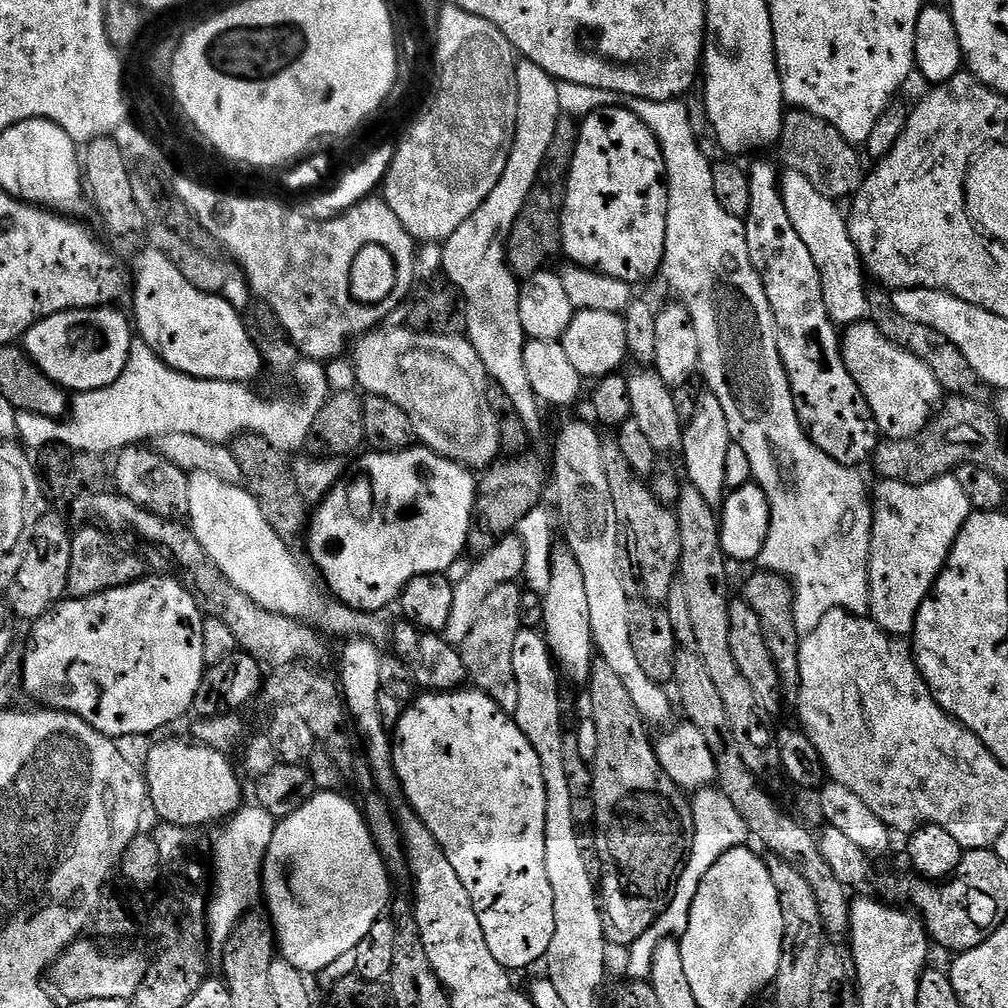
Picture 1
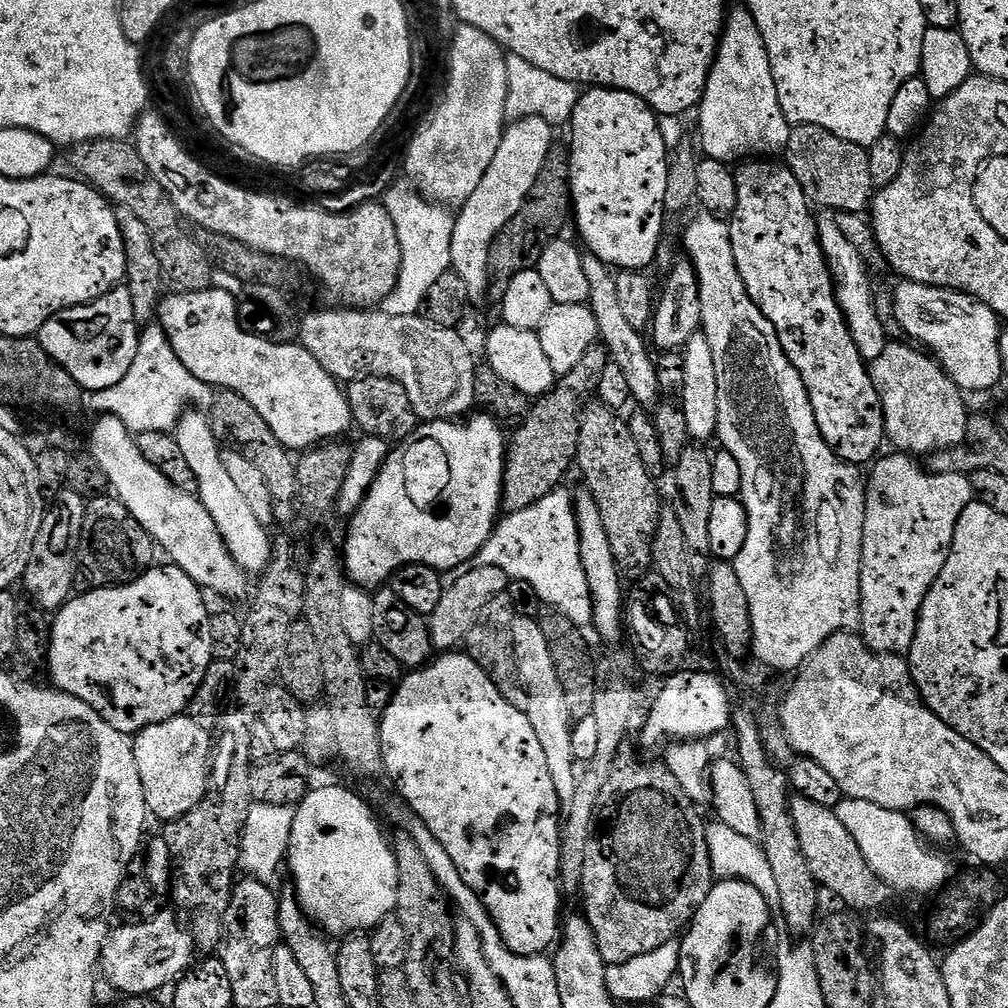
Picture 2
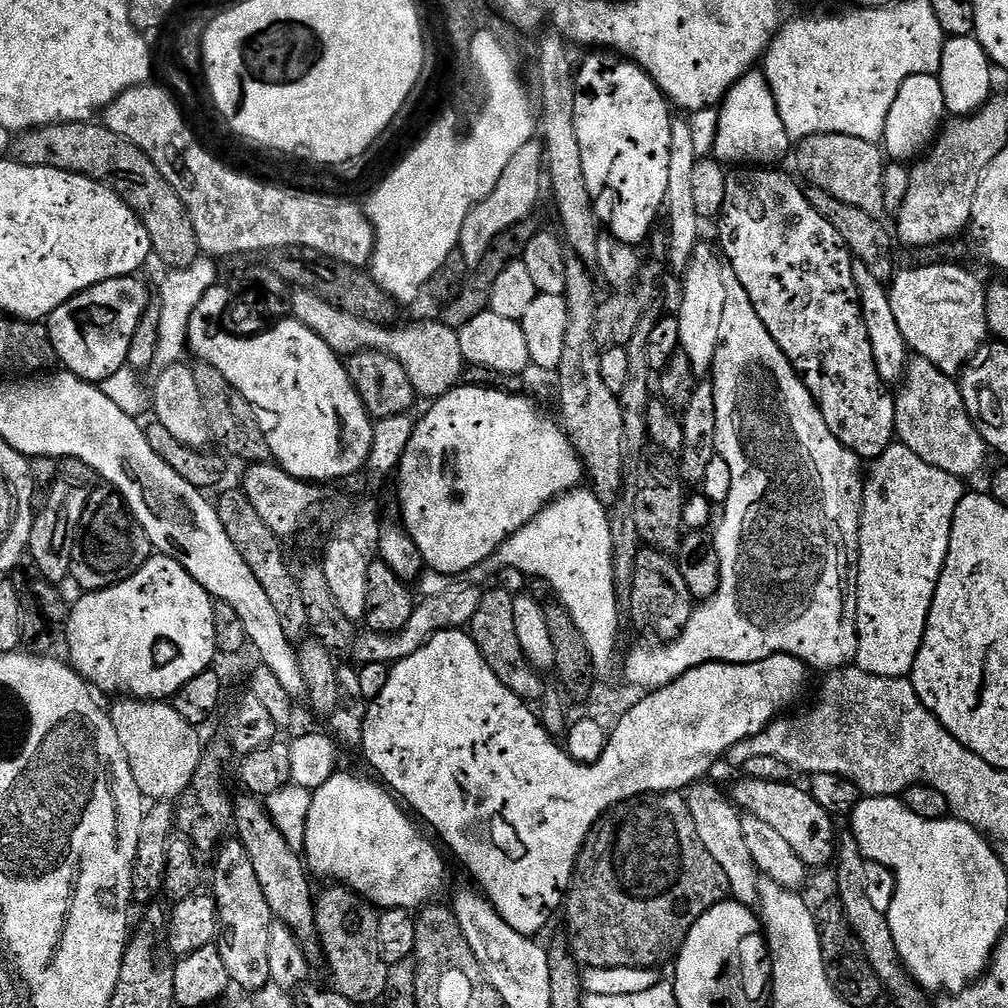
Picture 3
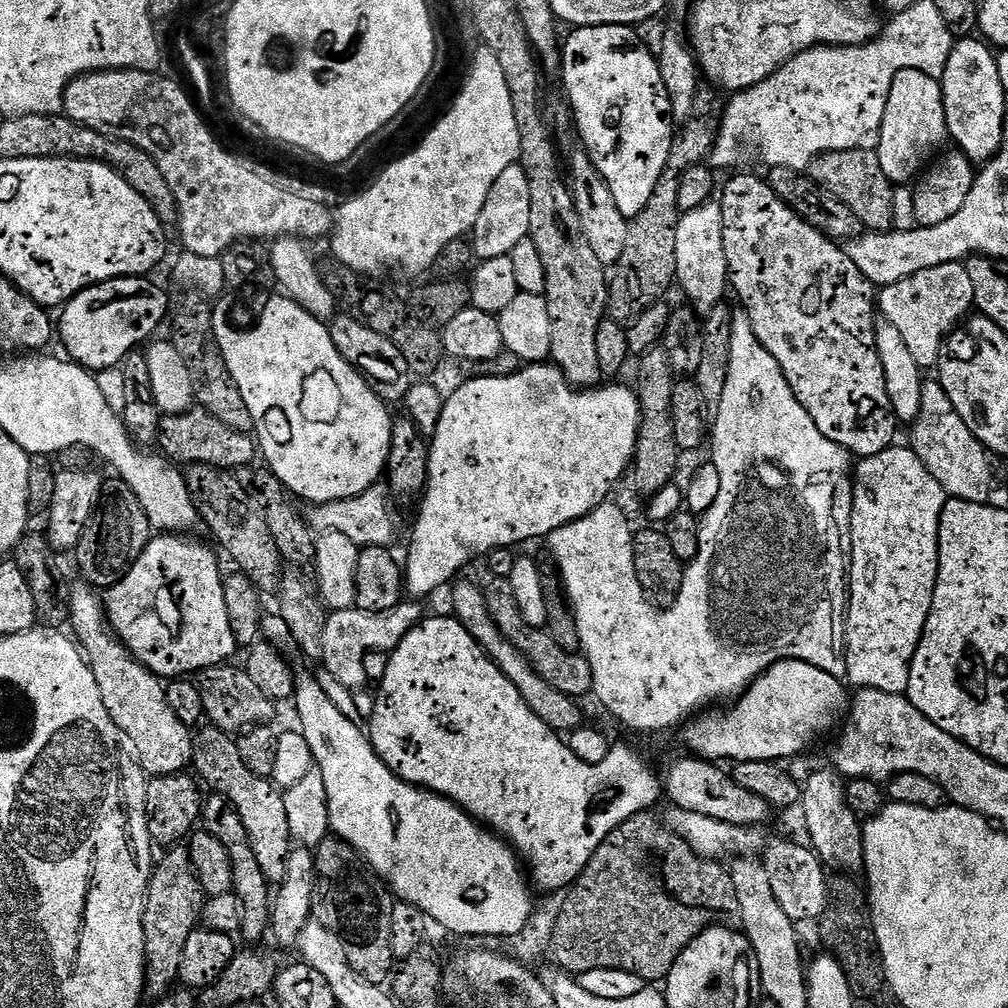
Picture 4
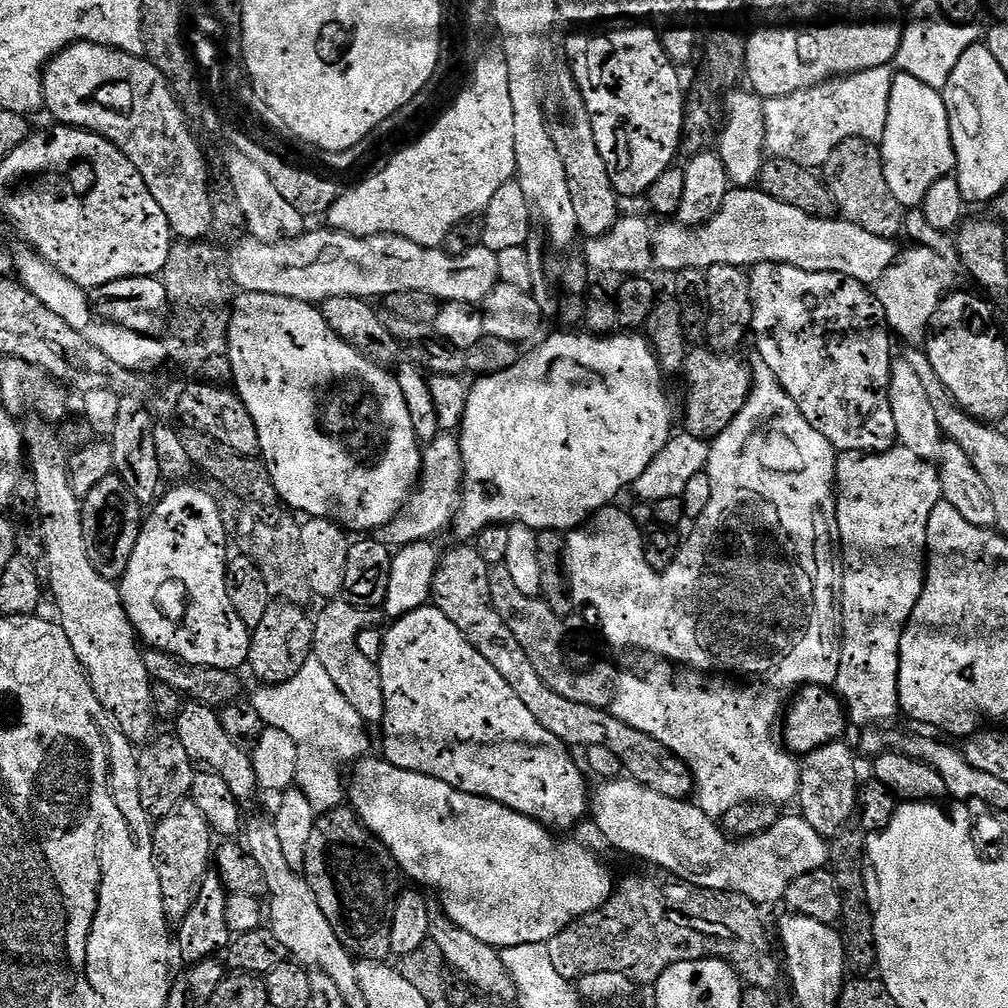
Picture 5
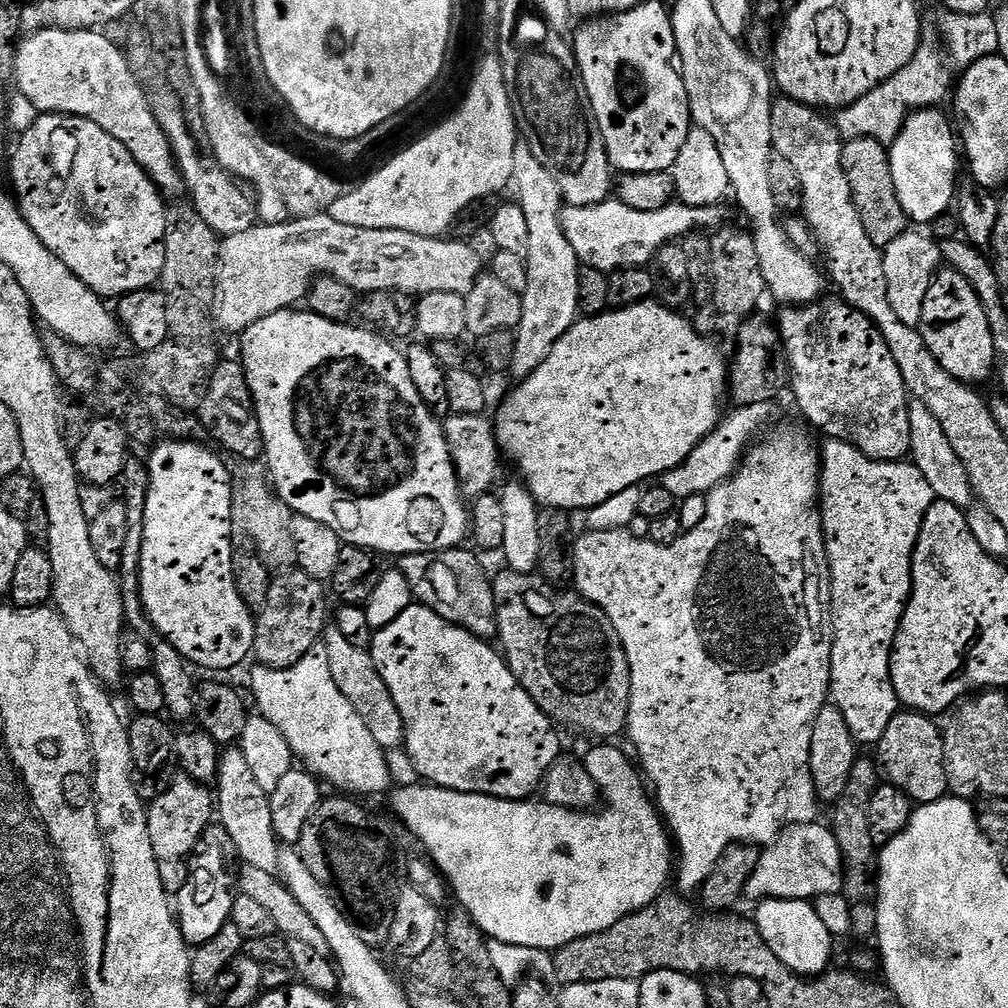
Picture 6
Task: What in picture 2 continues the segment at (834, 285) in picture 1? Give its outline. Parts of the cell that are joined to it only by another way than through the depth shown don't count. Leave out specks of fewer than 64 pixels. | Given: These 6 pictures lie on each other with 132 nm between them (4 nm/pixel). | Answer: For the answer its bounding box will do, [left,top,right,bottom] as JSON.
[818,219,890,362]

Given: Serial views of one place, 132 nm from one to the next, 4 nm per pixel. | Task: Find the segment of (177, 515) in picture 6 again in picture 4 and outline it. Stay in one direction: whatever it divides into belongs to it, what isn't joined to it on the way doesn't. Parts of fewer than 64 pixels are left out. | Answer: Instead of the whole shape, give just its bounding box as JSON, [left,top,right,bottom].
[102,534,238,678]

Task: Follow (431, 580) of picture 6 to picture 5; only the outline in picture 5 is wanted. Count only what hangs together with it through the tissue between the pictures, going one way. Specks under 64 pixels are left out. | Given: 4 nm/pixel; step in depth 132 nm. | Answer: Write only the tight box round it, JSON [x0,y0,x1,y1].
[431,546,693,800]

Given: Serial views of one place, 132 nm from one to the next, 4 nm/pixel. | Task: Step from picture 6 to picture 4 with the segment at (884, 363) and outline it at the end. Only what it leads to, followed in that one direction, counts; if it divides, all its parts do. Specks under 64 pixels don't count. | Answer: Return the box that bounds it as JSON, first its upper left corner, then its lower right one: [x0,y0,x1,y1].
[718,175,898,458]

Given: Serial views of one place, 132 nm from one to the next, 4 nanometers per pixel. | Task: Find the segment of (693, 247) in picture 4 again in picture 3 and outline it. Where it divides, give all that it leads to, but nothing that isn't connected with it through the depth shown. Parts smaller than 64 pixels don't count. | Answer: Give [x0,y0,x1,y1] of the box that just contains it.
[675,242,726,378]

